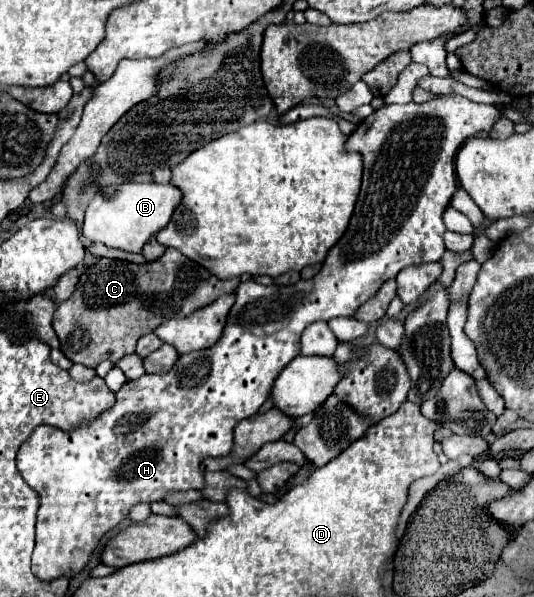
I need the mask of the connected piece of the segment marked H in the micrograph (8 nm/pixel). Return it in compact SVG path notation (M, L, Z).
M445 94L445 96L435 96L431 98L429 102L423 102L423 104L417 104L417 102L409 102L409 104L387 104L379 110L375 110L371 116L367 116L359 128L349 136L349 140L345 142L345 148L347 150L357 150L361 156L363 156L363 184L361 184L361 192L359 192L359 198L357 198L357 204L355 204L355 210L353 210L353 216L351 216L351 222L349 222L349 228L345 230L343 238L329 250L321 270L309 278L309 280L299 280L295 284L289 284L289 286L263 286L263 284L257 284L257 282L243 282L237 290L237 300L233 304L233 308L229 310L229 316L227 316L227 322L225 322L225 328L223 328L223 334L221 338L211 346L211 348L205 348L205 350L197 350L197 352L189 352L189 354L183 354L179 356L179 360L175 362L175 366L167 372L167 374L143 374L139 376L137 380L129 380L123 384L123 388L115 394L117 396L117 402L113 404L113 408L109 408L105 414L101 414L97 420L89 422L87 426L81 426L73 432L63 432L63 430L57 430L57 428L49 428L49 426L39 426L31 438L19 448L19 454L17 454L17 468L21 472L21 476L25 478L25 482L35 488L39 492L39 498L41 498L41 506L39 506L39 512L37 512L37 544L35 544L35 552L33 552L33 572L41 578L41 580L53 580L53 578L59 578L61 574L63 576L75 576L91 558L93 550L97 548L101 536L105 532L109 532L111 528L115 528L127 514L129 514L129 508L137 502L153 502L153 500L163 500L167 492L171 490L189 490L189 488L203 488L203 472L199 470L199 464L213 456L227 456L231 452L231 446L233 446L233 428L237 422L241 422L243 418L249 418L253 416L259 406L269 398L269 390L271 390L271 384L273 380L277 378L277 374L295 358L299 356L299 338L301 338L301 332L313 324L313 322L329 322L331 318L337 318L337 316L353 316L357 312L357 308L367 300L371 298L379 286L393 278L397 272L401 272L405 266L411 266L411 264L423 264L423 262L433 262L433 260L441 260L443 252L445 252L445 244L443 244L443 232L447 230L445 224L443 224L443 212L445 208L449 206L451 202L451 196L455 194L457 190L457 176L455 176L455 154L459 150L459 146L479 134L479 132L489 132L491 126L501 118L501 110L497 106L491 106L491 104L477 104L477 102L471 102L469 98L465 96L459 96L459 94Z

